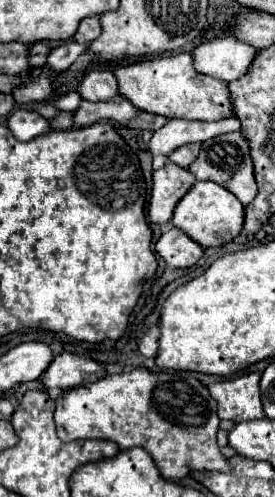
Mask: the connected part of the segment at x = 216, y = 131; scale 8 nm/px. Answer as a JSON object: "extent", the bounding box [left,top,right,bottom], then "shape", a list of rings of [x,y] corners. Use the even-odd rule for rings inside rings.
{"extent":[149,117,239,155],"shape":[[[225,117],[219,121],[189,121],[189,119],[167,119],[149,141],[153,155],[169,155],[173,149],[187,143],[203,143],[211,137],[231,133],[239,129],[237,117]]]}

